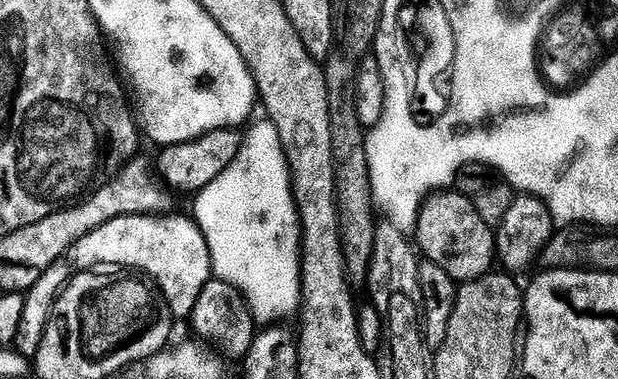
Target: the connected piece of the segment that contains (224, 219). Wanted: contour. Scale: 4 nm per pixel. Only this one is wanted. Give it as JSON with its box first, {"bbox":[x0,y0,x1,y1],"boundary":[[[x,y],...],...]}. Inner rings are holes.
{"bbox":[193,120,301,324],"boundary":[[[270,120],[262,121],[252,128],[251,135],[249,133],[246,135],[243,152],[239,154],[237,160],[225,172],[221,172],[221,176],[217,180],[213,180],[213,184],[209,184],[205,189],[198,191],[196,198],[199,199],[195,202],[195,215],[193,215],[193,218],[207,241],[207,247],[211,253],[211,268],[214,277],[218,281],[229,283],[236,291],[241,290],[251,304],[252,309],[250,308],[250,311],[256,317],[261,316],[262,320],[265,321],[263,323],[275,324],[280,321],[278,318],[289,317],[294,310],[296,313],[301,306],[301,227],[299,224],[299,209],[295,206],[295,193],[291,190],[291,169],[287,167],[287,155],[283,153],[279,133]]]}

